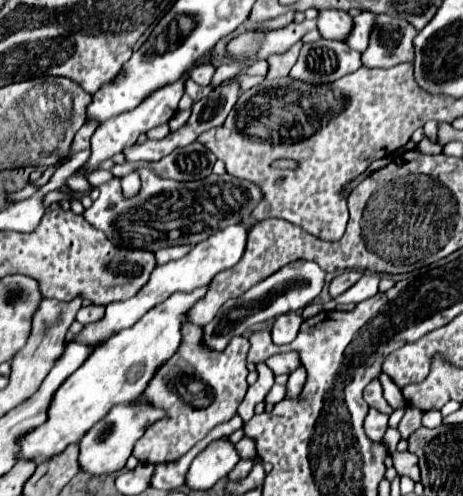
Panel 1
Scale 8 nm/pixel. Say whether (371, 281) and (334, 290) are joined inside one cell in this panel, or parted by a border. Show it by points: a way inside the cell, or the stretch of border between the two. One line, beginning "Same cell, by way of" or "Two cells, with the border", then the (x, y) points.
Two cells, with the border (333, 298), (336, 298), (339, 294), (344, 294), (345, 290), (348, 290), (355, 282), (358, 282), (361, 276), (363, 276), (363, 272)

